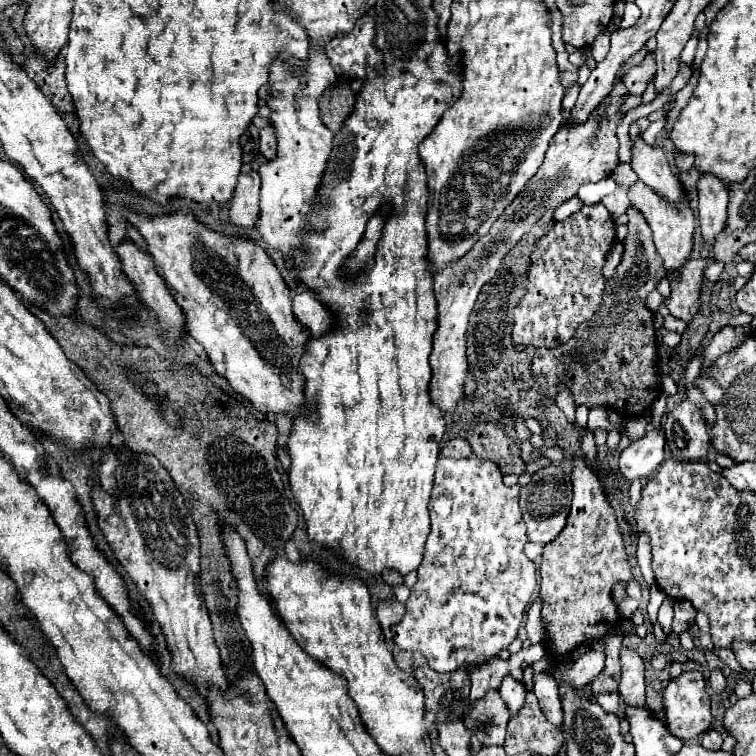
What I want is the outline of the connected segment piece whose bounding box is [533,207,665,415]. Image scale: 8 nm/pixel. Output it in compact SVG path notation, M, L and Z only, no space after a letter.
M629 207L627 209L627 237L623 241L623 257L615 271L615 275L607 281L607 297L603 299L603 305L599 307L599 313L591 317L591 321L583 321L571 341L557 345L553 349L541 349L541 353L535 353L533 359L533 373L535 381L541 385L543 393L549 397L557 395L557 383L565 381L571 391L575 393L575 399L579 405L603 405L619 409L621 415L641 415L645 413L651 403L659 397L659 375L655 369L657 363L657 343L653 337L653 313L645 307L645 297L649 291L657 287L657 283L665 277L663 273L663 259L659 253L655 253L655 243L651 237L651 229L645 221L645 217L639 213L639 209Z

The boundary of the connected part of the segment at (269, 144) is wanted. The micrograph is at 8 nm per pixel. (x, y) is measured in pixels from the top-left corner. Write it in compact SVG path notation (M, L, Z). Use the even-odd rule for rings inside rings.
M265 127L259 131L259 153L265 159L273 159L277 155L277 135L273 127Z

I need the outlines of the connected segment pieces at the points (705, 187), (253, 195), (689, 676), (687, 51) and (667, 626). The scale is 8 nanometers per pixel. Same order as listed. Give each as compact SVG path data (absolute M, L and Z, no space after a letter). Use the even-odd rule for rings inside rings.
M701 173L697 179L697 195L699 195L699 225L703 229L703 239L713 245L715 235L723 229L727 221L727 199L729 189L719 181L719 177L711 177L711 173Z
M249 171L247 175L239 175L231 207L229 219L233 225L255 225L259 217L259 173Z
M685 671L679 677L675 677L663 691L667 727L675 737L679 737L683 741L699 737L701 733L705 733L711 727L713 715L711 715L711 701L709 701L709 693L707 693L705 685L707 685L707 681L701 671Z
M691 37L689 41L687 41L685 49L683 49L683 53L681 53L681 63L683 63L683 65L691 65L691 63L693 63L697 46L697 37Z
M666 597L658 611L658 622L661 623L663 632L666 635L667 639L672 632L672 621L674 618L674 603L674 599Z

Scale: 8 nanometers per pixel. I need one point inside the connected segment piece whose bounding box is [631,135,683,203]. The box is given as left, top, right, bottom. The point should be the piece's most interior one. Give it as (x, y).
(650, 164)

